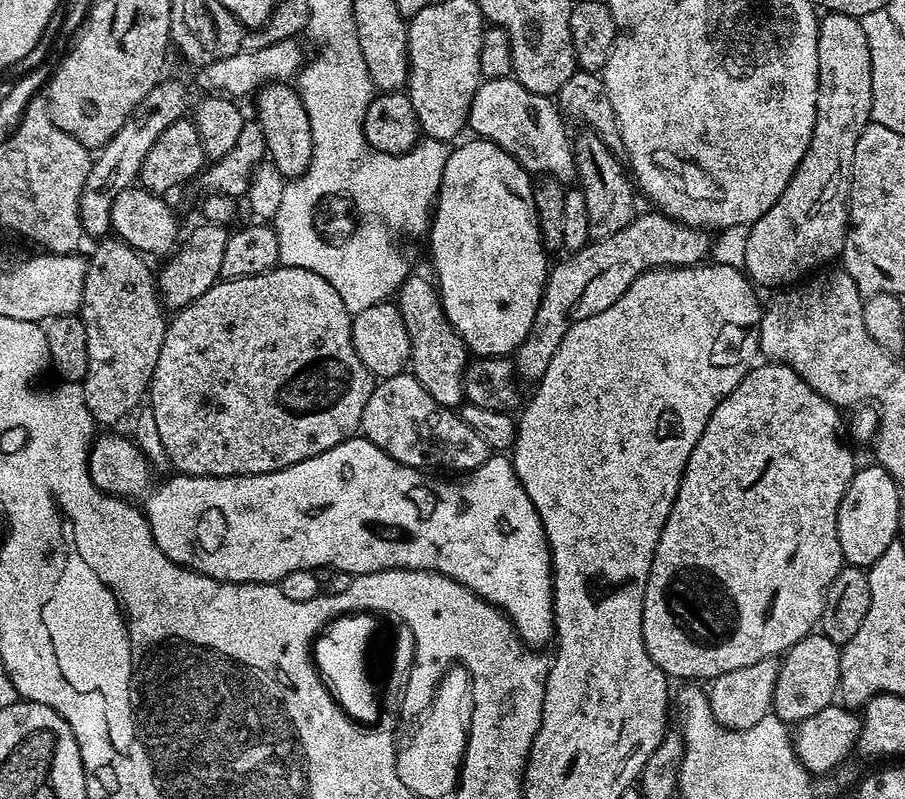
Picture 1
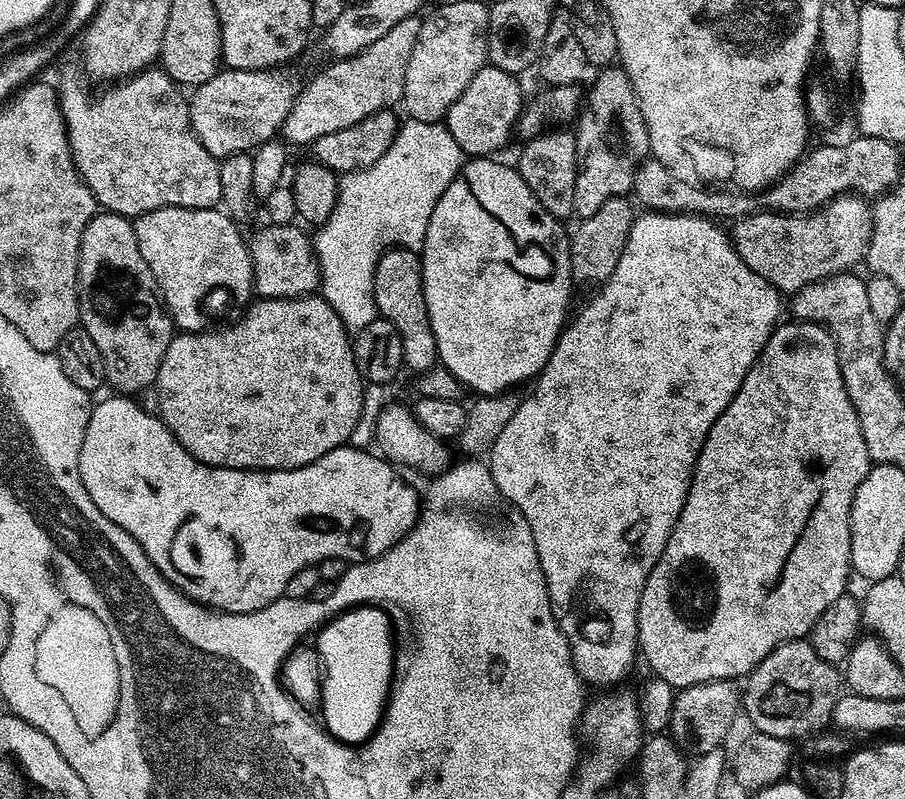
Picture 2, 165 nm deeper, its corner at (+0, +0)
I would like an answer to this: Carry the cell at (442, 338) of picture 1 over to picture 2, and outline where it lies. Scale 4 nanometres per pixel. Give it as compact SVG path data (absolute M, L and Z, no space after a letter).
M394 247L381 254L374 270L374 302L377 313L392 323L402 338L404 368L412 371L412 374L419 374L437 367L438 346L430 326L430 314L426 310L422 266L417 253L409 248Z

